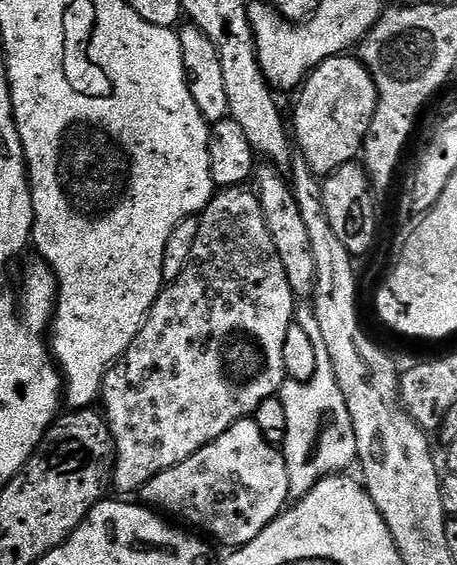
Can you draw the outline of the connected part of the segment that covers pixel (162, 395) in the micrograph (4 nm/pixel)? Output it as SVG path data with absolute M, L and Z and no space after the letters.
M238 185L232 189L219 189L211 197L211 201L198 214L197 243L193 243L193 255L189 255L189 263L185 263L185 271L177 275L177 279L170 282L160 293L148 311L145 323L133 339L125 354L125 362L116 363L107 370L103 380L101 394L101 412L107 418L107 426L111 438L115 441L115 456L113 458L113 485L120 489L120 494L138 494L149 479L153 479L161 471L169 467L177 467L177 463L185 463L189 455L205 447L213 439L217 439L233 423L250 418L265 399L276 396L285 380L285 359L281 359L281 351L285 348L285 331L295 321L297 298L289 287L289 279L285 279L285 266L281 263L281 255L277 255L277 247L273 243L273 235L265 227L265 215L261 211L259 195L254 188L247 185Z

